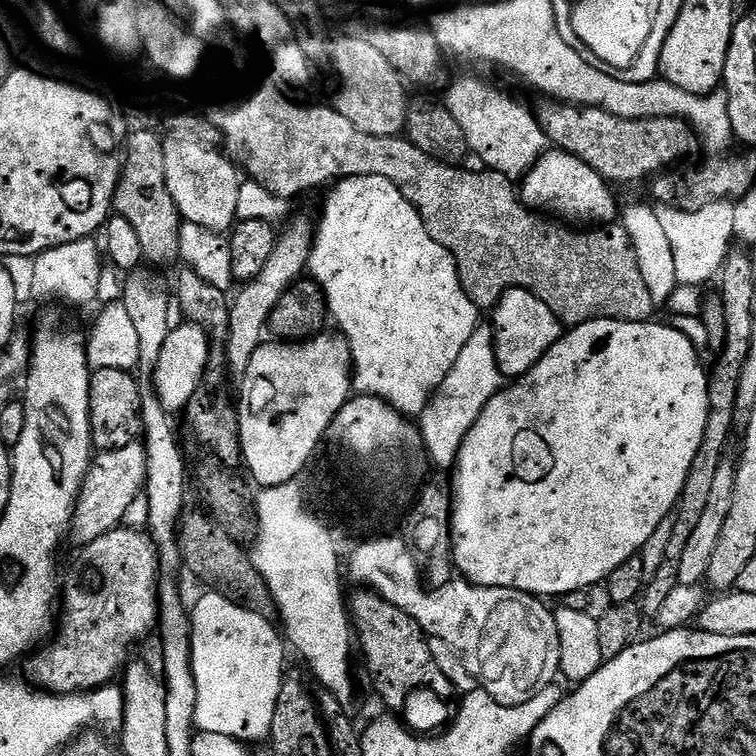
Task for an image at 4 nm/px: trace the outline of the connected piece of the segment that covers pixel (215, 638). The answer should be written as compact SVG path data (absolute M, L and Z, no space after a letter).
M213 592L203 594L190 612L192 666L197 692L195 727L202 732L225 735L247 744L265 741L271 735L274 710L286 675L284 644L277 627L254 614L251 608L232 603L225 596Z

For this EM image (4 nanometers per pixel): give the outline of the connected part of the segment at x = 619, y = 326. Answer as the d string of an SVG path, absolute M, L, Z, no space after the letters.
M591 320L569 327L558 343L525 376L509 383L512 384L509 388L508 385L501 387L499 394L490 398L486 410L482 410L478 422L460 448L454 469L456 480L451 481L452 559L456 562L456 572L468 583L477 584L480 588L513 588L529 592L537 598L563 598L574 590L604 584L609 574L622 566L622 562L631 556L640 556L646 542L650 542L654 533L665 527L680 502L690 466L694 466L694 458L706 434L708 372L700 365L701 353L697 352L689 338L672 328L671 323L656 323Z

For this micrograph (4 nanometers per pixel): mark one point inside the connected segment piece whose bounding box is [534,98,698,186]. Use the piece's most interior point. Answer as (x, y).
(623, 150)

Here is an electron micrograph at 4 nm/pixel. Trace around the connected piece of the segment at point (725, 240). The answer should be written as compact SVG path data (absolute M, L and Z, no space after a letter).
M728 200L714 201L696 212L687 212L677 206L664 206L659 209L662 227L677 266L679 285L704 286L707 280L715 281L719 277L728 253L733 251L732 239L738 236L738 229L734 226L735 209L735 203Z

